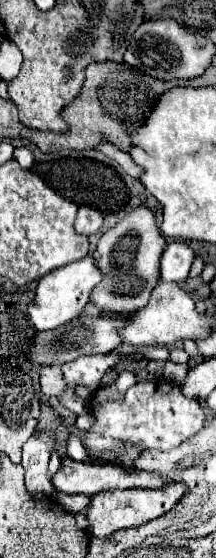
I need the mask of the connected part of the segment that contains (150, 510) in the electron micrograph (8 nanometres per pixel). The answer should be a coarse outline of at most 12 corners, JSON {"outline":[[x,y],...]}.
{"outline":[[184,484],[92,496],[90,534],[106,538],[170,512]]}

